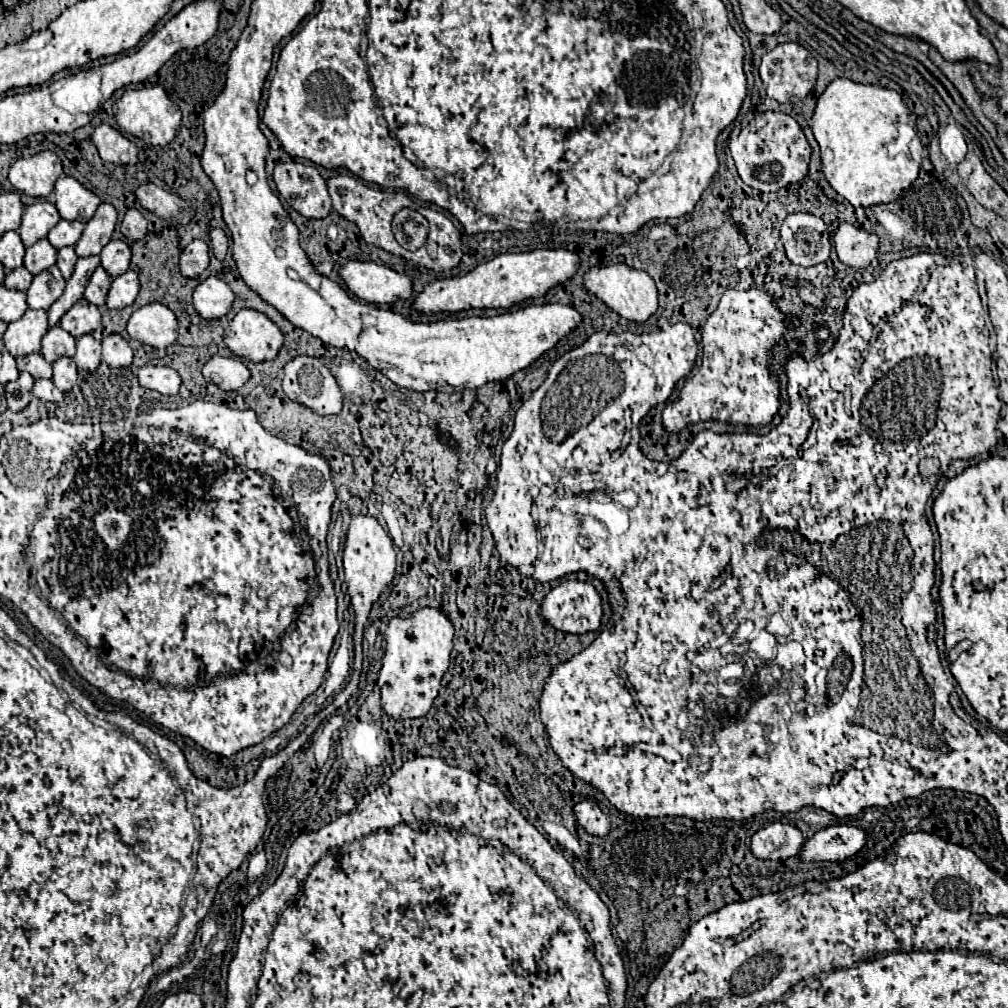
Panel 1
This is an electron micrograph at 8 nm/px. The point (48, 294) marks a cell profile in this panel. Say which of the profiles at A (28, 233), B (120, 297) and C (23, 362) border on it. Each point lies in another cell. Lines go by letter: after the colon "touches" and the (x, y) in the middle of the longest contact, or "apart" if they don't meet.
A: apart
B: apart
C: apart

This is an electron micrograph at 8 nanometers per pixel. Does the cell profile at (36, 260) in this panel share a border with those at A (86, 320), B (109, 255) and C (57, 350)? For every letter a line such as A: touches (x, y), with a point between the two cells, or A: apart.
A: apart
B: apart
C: apart

